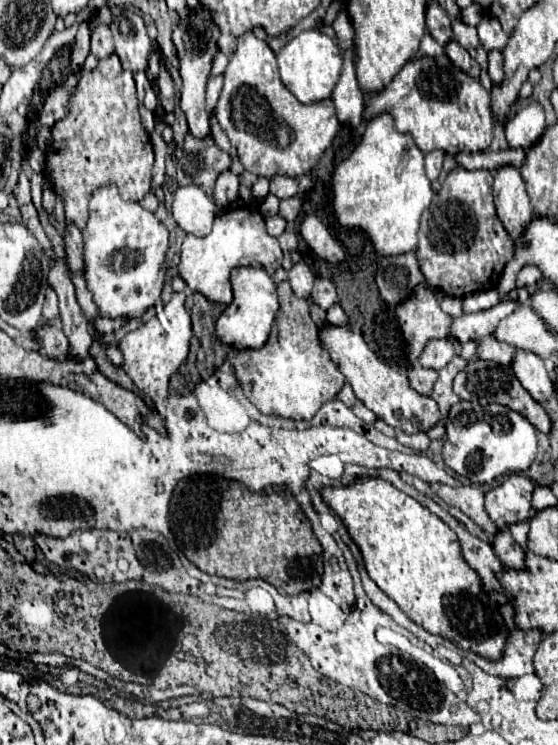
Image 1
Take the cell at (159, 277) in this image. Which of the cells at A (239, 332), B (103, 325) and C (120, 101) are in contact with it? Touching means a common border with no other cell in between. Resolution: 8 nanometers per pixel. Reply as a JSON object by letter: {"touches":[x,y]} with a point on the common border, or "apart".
{"A":"apart","B":{"touches":[116,317]},"C":{"touches":[102,187]}}

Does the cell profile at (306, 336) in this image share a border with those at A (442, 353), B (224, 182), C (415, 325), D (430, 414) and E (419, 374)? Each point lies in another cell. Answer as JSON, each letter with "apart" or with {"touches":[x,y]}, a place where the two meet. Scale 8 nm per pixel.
{"A":"apart","B":"apart","C":"apart","D":{"touches":[331,356]},"E":"apart"}

